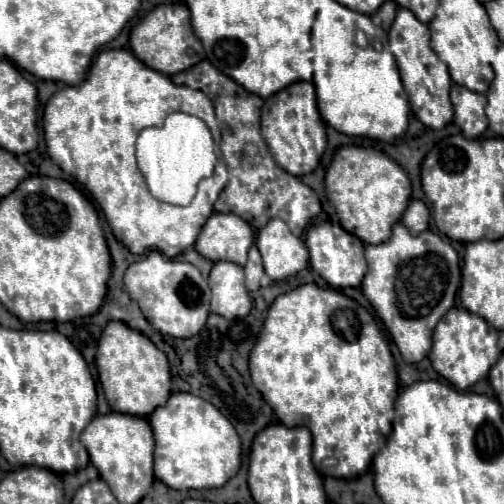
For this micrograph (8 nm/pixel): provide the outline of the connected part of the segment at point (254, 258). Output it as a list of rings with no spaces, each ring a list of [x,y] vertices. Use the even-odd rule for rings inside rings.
[[[252,246],[250,252],[248,252],[248,262],[244,266],[244,272],[246,272],[246,286],[248,286],[248,290],[256,292],[260,288],[260,280],[264,276],[262,258],[260,258],[260,252],[256,250],[256,246]]]

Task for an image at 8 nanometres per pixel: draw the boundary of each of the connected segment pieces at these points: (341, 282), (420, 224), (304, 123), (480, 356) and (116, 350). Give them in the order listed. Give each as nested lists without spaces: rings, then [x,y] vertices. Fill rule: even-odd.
[[[322,222],[322,224],[312,226],[306,232],[306,246],[310,250],[310,266],[330,286],[336,286],[336,288],[360,286],[364,278],[364,270],[368,270],[368,266],[364,266],[364,242],[360,242],[360,238],[356,238],[354,234],[348,234],[340,224]]]
[[[410,200],[408,210],[402,216],[402,224],[412,232],[412,234],[420,234],[428,228],[430,224],[430,210],[422,200]]]
[[[294,82],[268,96],[262,106],[262,136],[276,164],[294,176],[312,172],[326,150],[326,124],[316,110],[316,92],[312,82]]]
[[[452,308],[434,328],[432,350],[430,350],[432,368],[440,376],[444,376],[452,386],[466,390],[472,384],[476,384],[480,378],[488,376],[488,370],[500,356],[496,342],[498,342],[498,330],[488,322],[484,322],[484,318],[464,308]]]
[[[108,322],[102,330],[96,366],[106,400],[114,412],[146,418],[156,406],[164,406],[170,396],[170,364],[166,354],[148,336],[128,328],[124,322]]]

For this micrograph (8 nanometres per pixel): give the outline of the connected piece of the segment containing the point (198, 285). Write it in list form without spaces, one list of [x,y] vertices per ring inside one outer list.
[[[150,252],[144,260],[130,264],[124,274],[124,288],[138,302],[146,320],[162,334],[190,338],[198,334],[210,314],[210,288],[200,270],[188,262],[170,260],[160,252]]]

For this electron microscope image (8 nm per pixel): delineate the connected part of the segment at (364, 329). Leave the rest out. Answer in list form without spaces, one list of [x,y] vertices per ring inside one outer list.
[[[302,284],[282,296],[278,296],[274,300],[274,304],[270,306],[260,338],[256,342],[256,346],[252,348],[250,353],[250,376],[254,386],[258,388],[258,392],[264,396],[264,400],[272,406],[274,414],[280,418],[280,422],[284,426],[306,426],[312,432],[314,438],[314,452],[312,452],[312,460],[316,464],[316,468],[320,470],[320,474],[324,476],[336,476],[336,478],[356,478],[360,474],[364,474],[372,462],[372,456],[386,444],[388,434],[392,432],[392,418],[394,418],[394,400],[398,394],[398,376],[396,376],[396,366],[394,366],[394,358],[390,354],[388,342],[382,338],[380,328],[376,324],[376,320],[372,318],[372,314],[358,306],[354,300],[350,300],[348,296],[344,296],[342,292],[334,290],[334,288],[320,288],[316,284]]]

